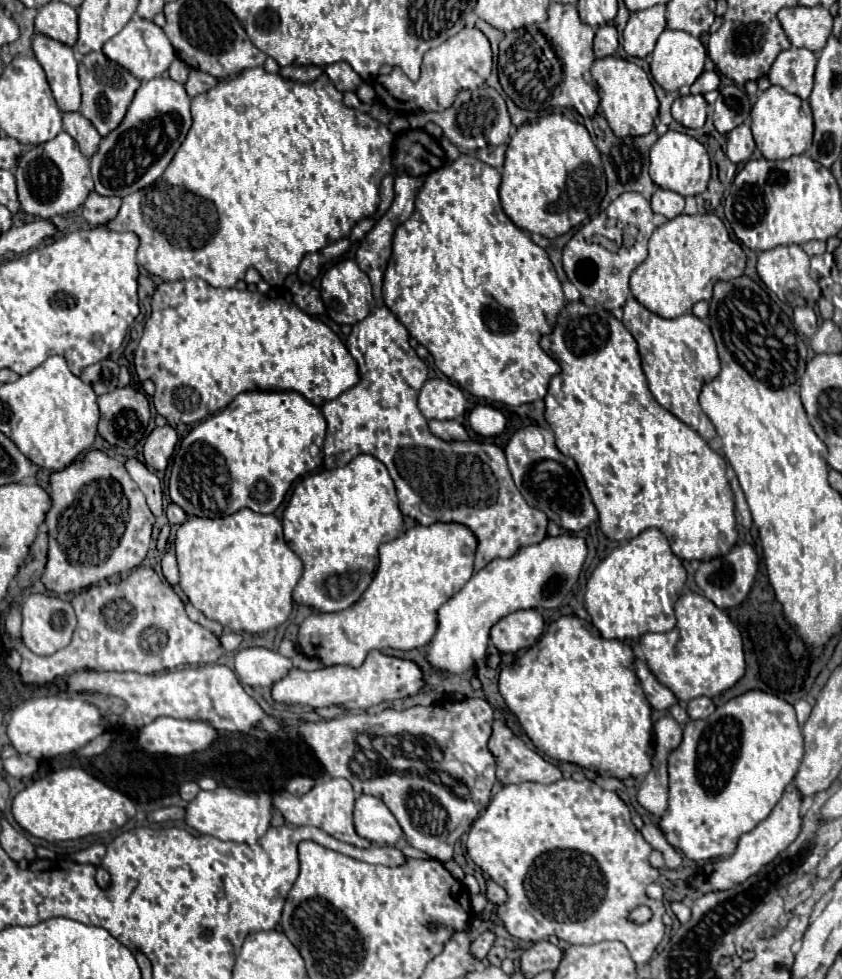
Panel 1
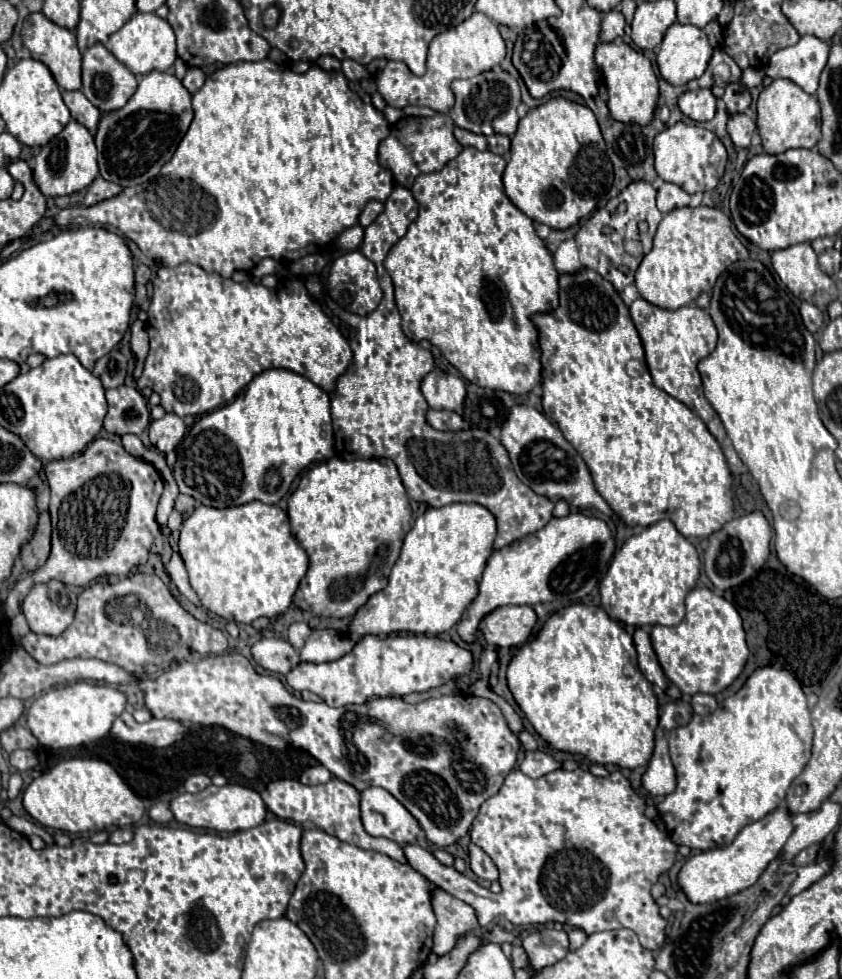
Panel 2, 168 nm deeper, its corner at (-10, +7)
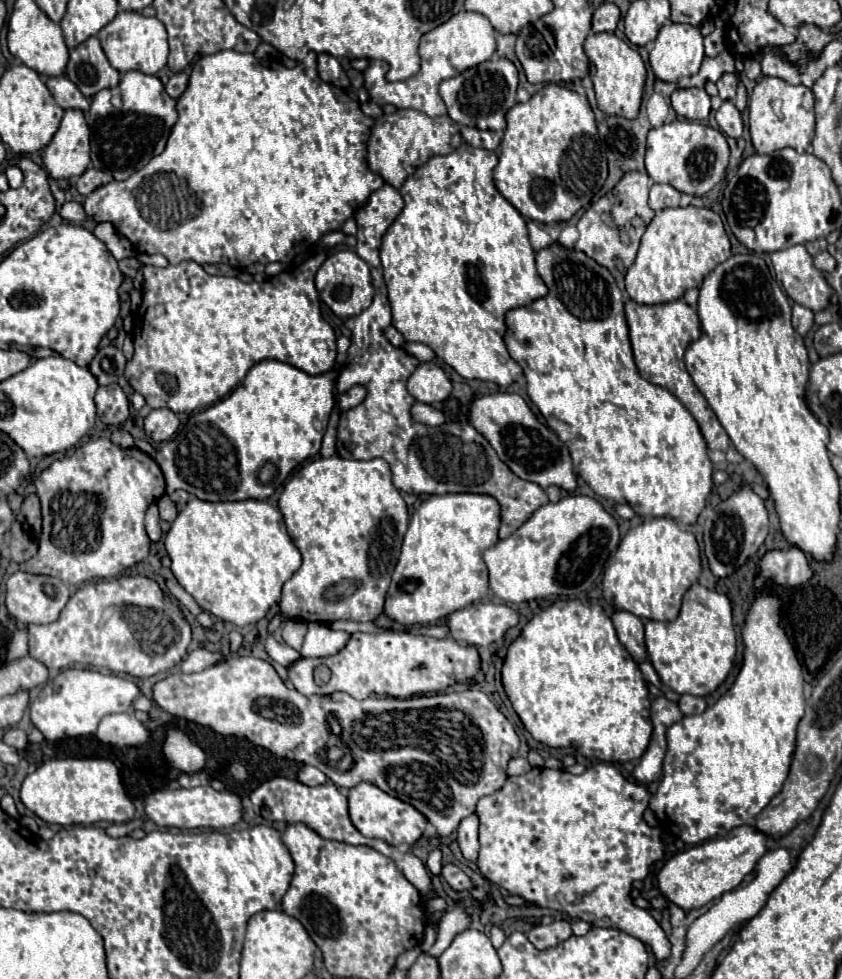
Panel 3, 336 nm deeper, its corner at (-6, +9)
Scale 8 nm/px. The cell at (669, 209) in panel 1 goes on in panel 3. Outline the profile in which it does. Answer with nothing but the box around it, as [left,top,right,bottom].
[649,185,681,211]

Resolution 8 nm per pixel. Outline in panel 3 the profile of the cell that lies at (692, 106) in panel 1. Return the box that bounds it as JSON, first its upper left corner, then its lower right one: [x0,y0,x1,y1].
[671,89,711,119]

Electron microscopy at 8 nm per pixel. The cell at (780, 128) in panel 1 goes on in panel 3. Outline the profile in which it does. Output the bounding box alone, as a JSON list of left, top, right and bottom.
[749,77,815,153]

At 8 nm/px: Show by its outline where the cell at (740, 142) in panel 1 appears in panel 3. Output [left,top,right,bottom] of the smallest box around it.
[715,101,743,139]

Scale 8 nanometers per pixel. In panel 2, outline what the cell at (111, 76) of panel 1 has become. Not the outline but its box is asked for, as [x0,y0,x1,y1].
[83,43,137,111]

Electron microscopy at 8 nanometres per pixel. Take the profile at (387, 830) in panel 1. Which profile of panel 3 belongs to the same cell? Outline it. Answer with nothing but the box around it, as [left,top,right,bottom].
[349,783,427,847]

